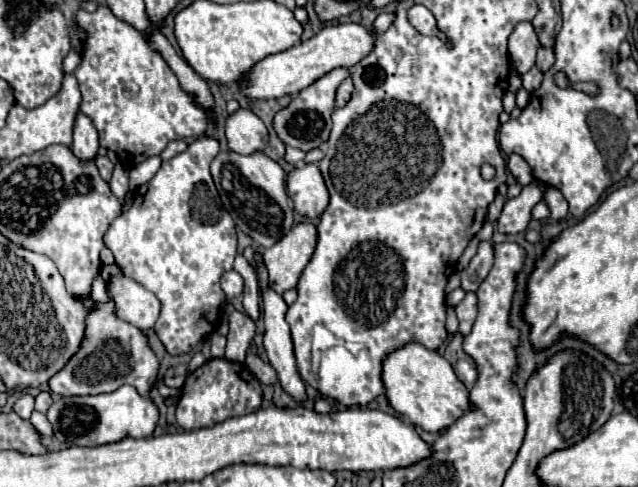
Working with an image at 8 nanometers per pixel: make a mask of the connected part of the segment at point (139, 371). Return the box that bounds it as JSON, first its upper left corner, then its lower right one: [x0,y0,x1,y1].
[49,297,159,395]

